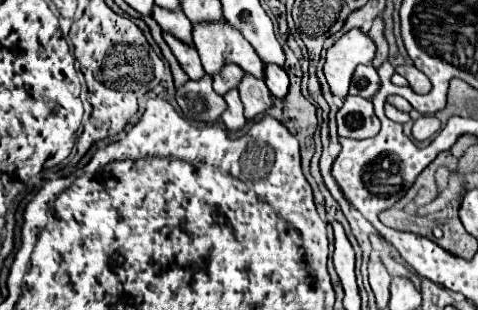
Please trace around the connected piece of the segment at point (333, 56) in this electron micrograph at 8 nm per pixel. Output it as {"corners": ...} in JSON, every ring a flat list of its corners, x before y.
{"corners":[[361,30,345,32,329,50,323,66,327,84,331,94,337,98,345,98,349,92,349,80,353,76,355,66,371,64,375,56,375,44]]}

